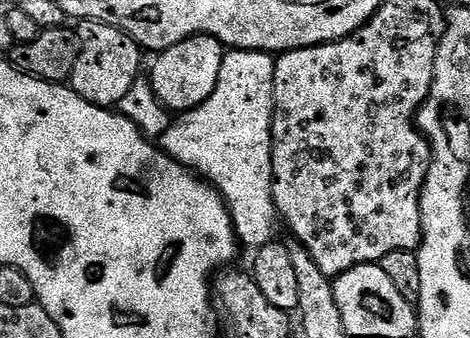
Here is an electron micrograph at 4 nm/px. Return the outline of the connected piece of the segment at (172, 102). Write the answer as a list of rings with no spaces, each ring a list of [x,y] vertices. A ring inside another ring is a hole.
[[[195,34],[182,40],[182,44],[174,44],[174,48],[159,51],[150,73],[154,96],[158,96],[160,103],[170,112],[183,112],[201,106],[218,84],[218,72],[222,72],[225,53],[226,47],[219,40],[205,34]]]

